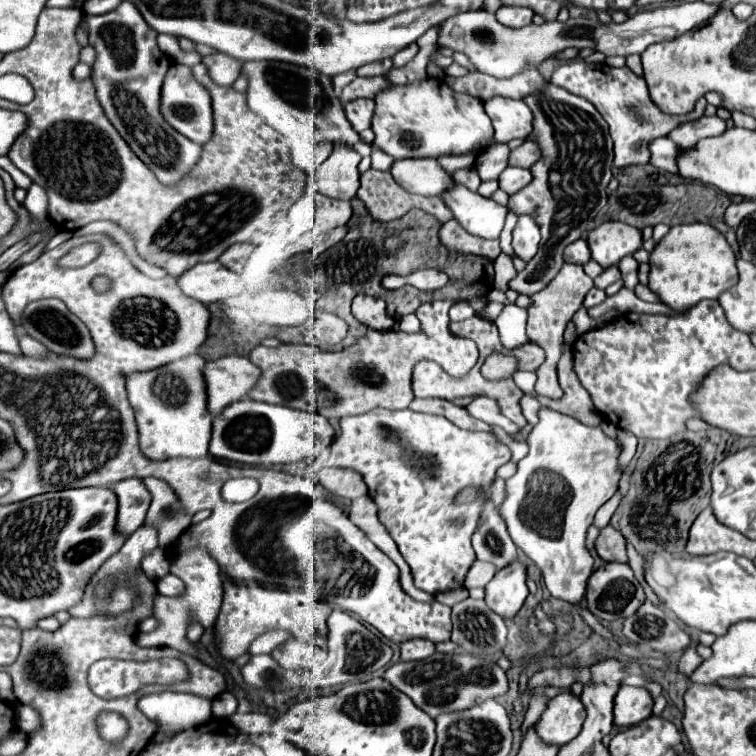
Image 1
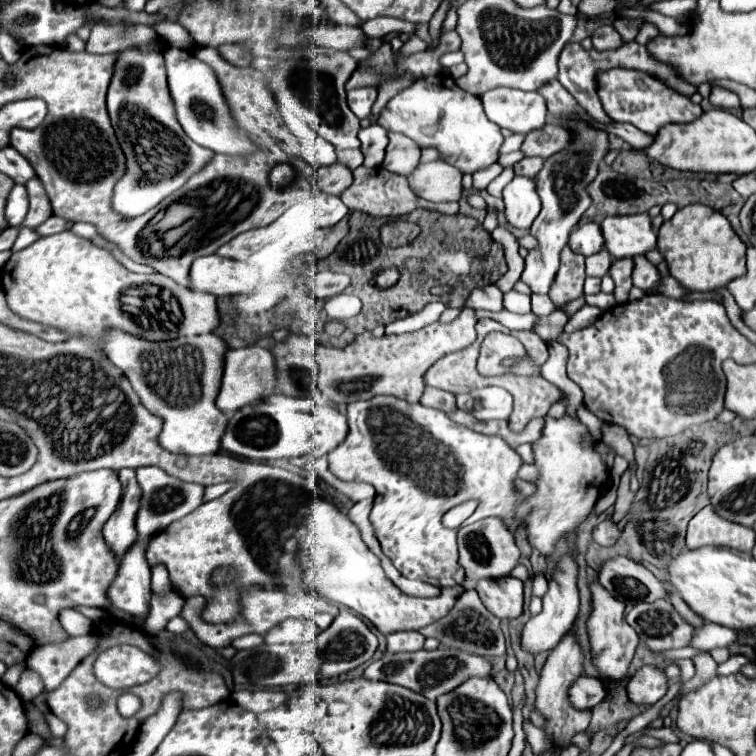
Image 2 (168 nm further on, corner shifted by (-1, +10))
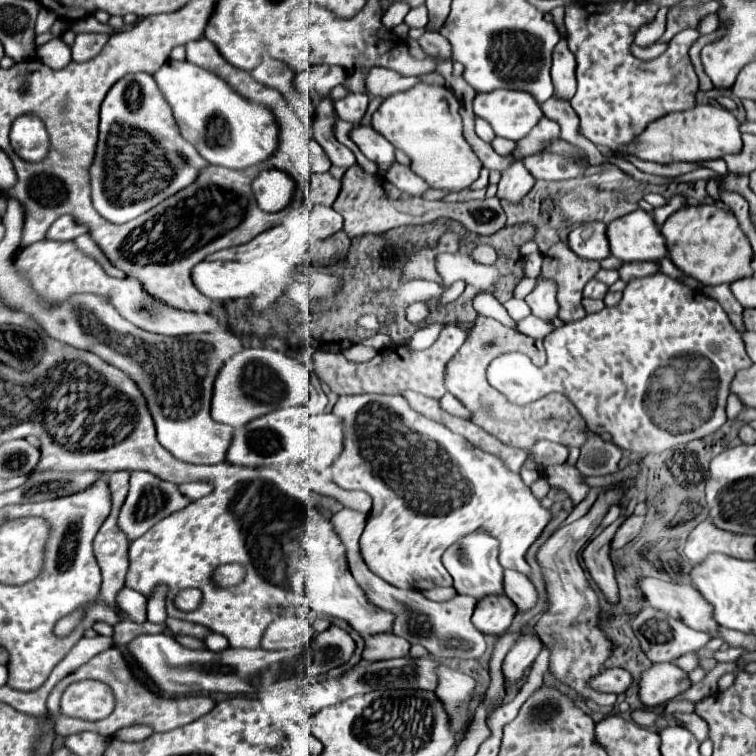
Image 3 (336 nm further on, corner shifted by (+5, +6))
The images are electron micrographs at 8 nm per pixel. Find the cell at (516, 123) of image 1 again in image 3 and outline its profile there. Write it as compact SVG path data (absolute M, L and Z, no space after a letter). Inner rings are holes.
M492 90L478 94L472 100L474 114L484 118L496 132L496 136L520 140L524 138L544 116L540 104L524 90Z

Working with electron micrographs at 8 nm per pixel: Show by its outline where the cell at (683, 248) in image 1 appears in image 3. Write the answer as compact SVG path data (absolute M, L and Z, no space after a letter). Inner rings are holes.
M698 204L680 208L662 226L666 238L668 256L686 274L700 280L704 286L732 284L738 278L752 274L752 246L746 234L740 230L736 216L730 210L714 204Z

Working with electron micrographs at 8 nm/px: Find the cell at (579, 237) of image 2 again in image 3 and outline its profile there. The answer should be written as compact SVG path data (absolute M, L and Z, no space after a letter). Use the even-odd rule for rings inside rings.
M590 222L574 228L568 236L570 248L588 260L604 260L610 256L610 246L606 242L606 224Z

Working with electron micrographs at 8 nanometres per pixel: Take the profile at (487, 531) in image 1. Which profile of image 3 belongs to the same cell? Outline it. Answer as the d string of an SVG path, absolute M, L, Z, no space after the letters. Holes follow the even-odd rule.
M476 530L456 542L444 554L444 564L454 578L454 588L458 594L468 594L474 598L484 598L490 594L504 594L504 568L498 562L498 542Z

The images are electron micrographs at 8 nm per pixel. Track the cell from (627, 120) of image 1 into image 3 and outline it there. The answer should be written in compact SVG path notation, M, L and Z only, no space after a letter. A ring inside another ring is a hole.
M560 40L558 46L554 46L552 54L552 84L558 98L570 100L577 88L575 76L576 59L570 52L566 40Z

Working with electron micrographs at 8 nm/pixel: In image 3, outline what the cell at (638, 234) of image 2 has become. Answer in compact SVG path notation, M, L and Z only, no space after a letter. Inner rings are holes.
M634 210L608 224L612 254L622 262L660 260L666 256L666 240L652 214Z

